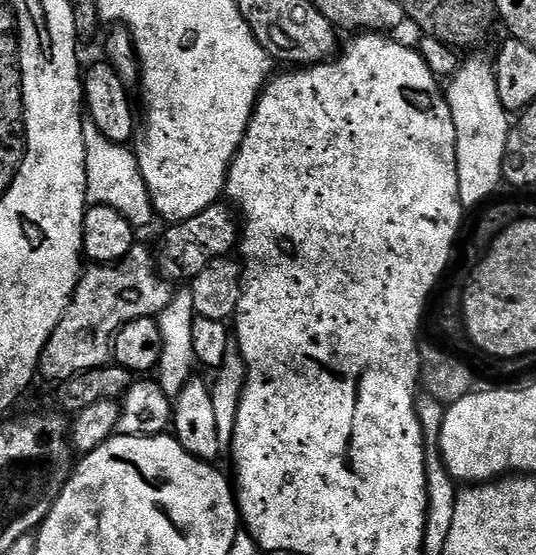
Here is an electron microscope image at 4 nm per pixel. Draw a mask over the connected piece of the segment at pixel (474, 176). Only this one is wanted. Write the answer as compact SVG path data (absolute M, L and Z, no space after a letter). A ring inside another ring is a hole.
M470 59L453 72L450 87L445 88L446 100L452 109L456 125L456 157L458 158L458 184L463 208L470 209L482 203L503 182L502 162L508 141L511 120L500 101L496 89L494 68L482 59Z

